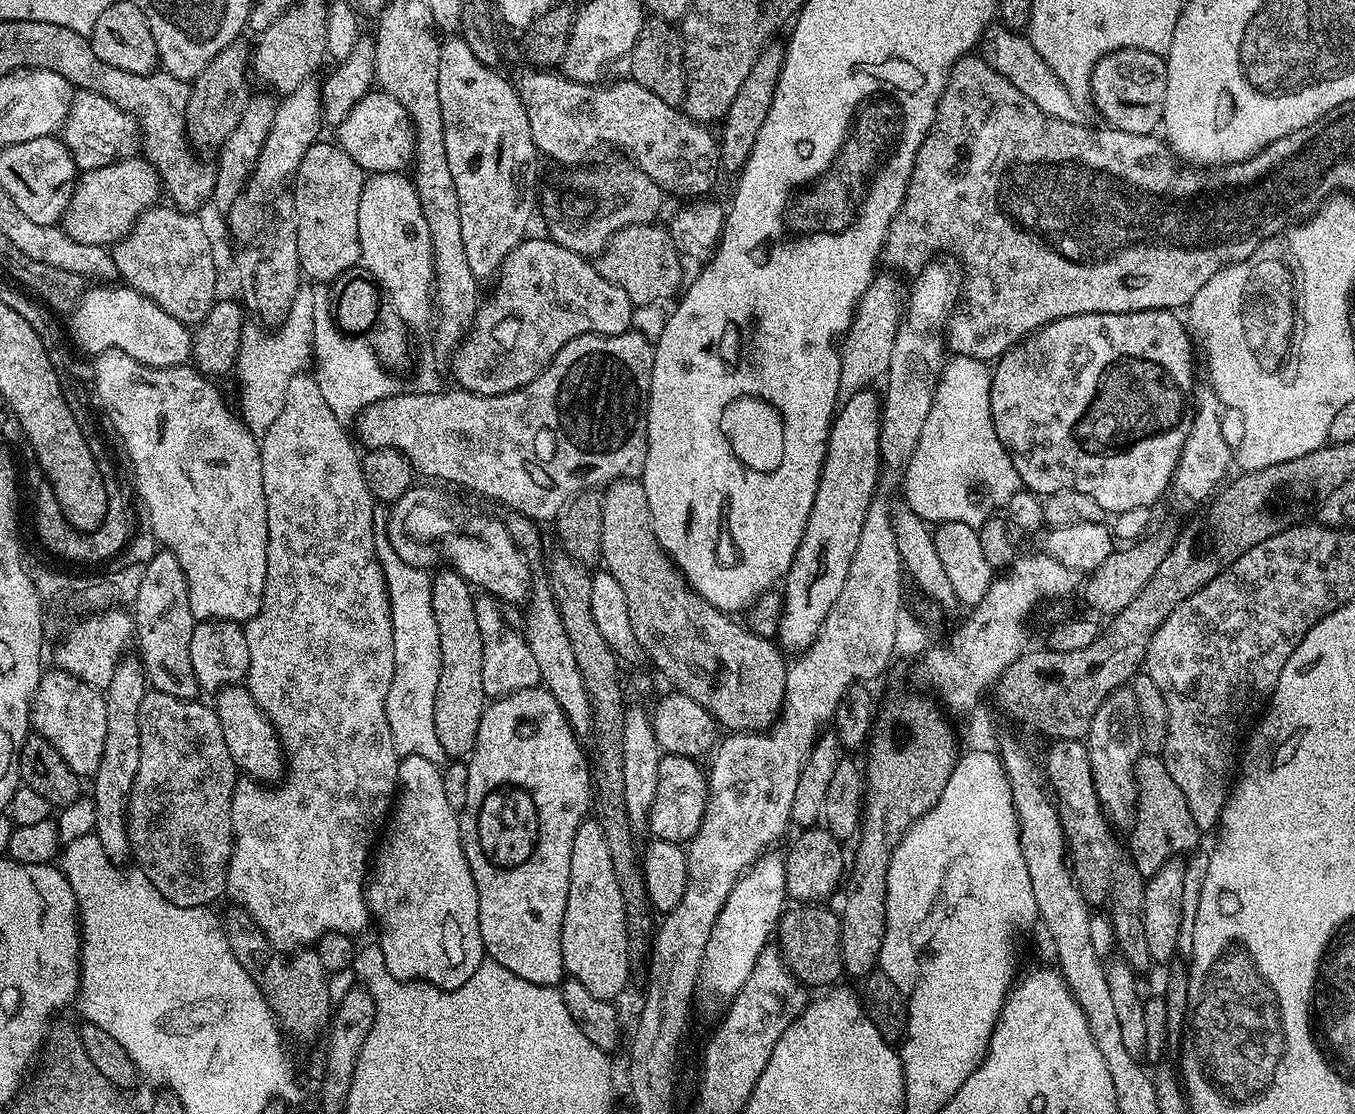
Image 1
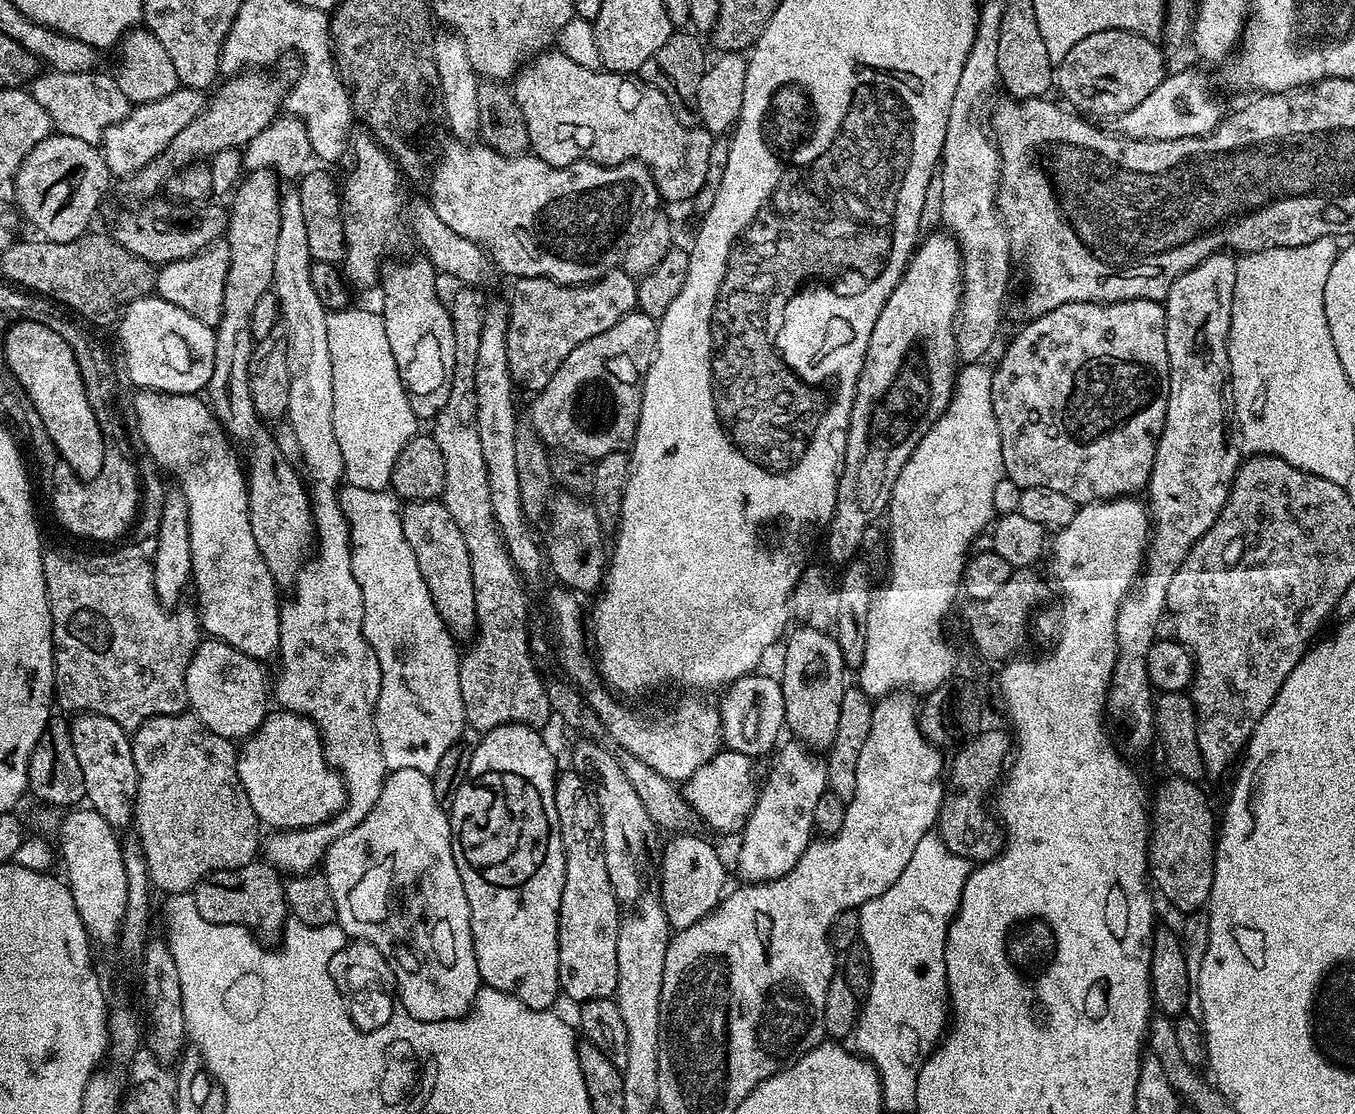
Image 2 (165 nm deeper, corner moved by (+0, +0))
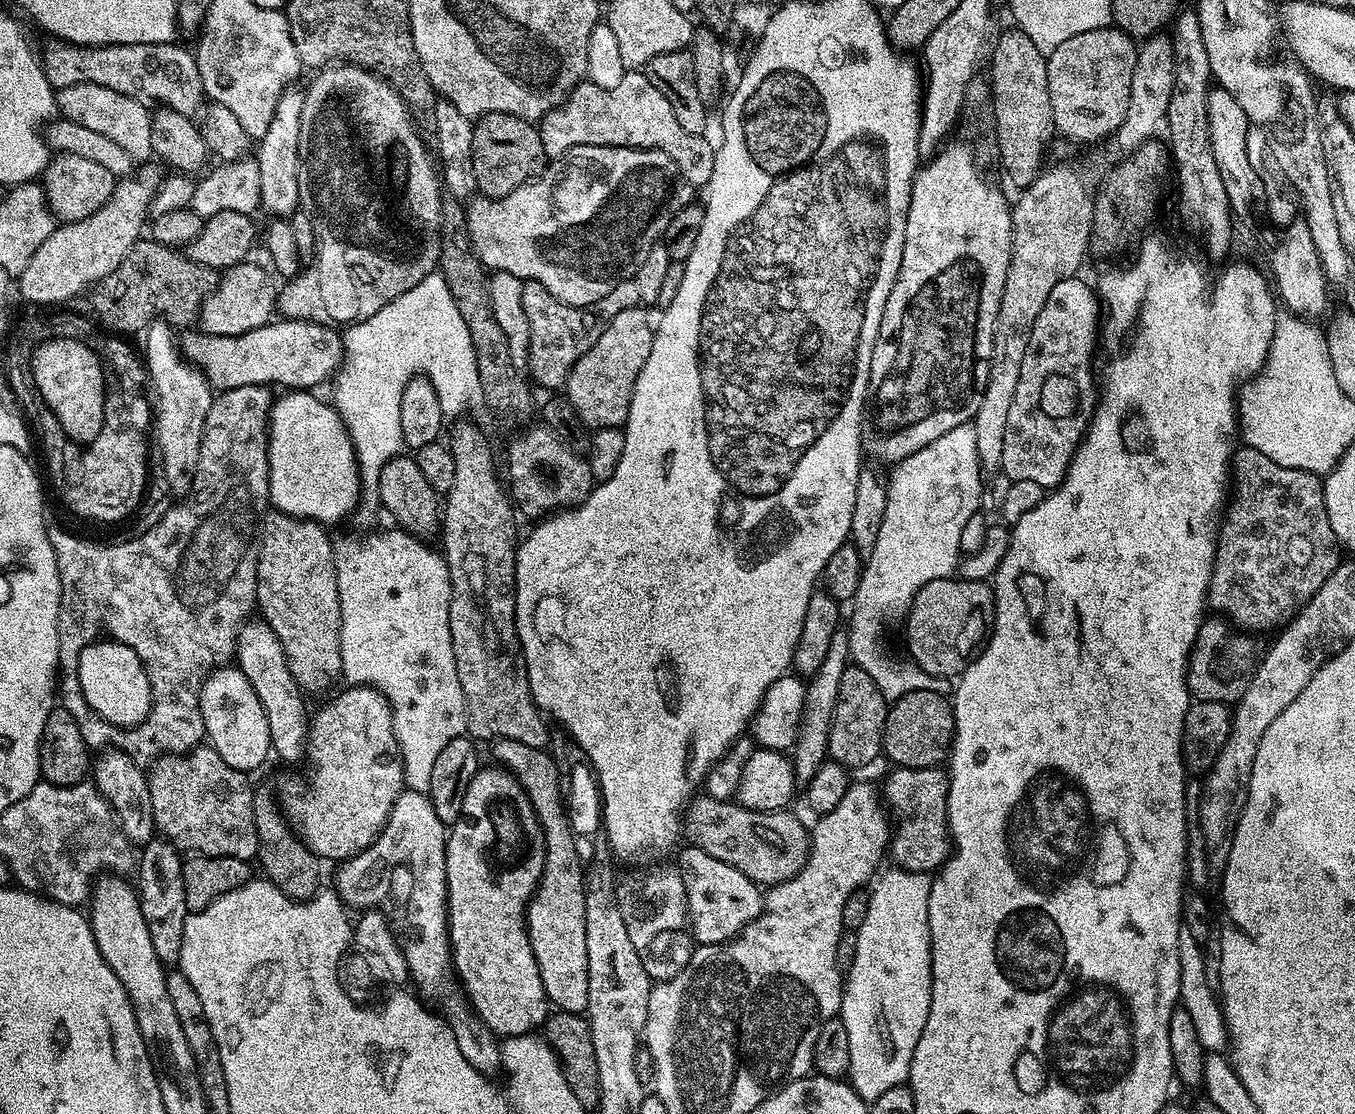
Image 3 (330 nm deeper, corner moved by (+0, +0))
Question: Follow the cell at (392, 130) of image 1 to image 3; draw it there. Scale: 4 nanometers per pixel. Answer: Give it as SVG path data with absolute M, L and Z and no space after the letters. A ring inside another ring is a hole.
M575 144L565 156L553 159L536 179L518 190L499 198L473 199L473 204L466 208L466 223L472 249L485 268L514 274L522 281L533 280L546 286L554 298L586 308L610 294L618 282L635 277L650 250L661 243L676 211L689 199L687 190L674 158L665 152Z

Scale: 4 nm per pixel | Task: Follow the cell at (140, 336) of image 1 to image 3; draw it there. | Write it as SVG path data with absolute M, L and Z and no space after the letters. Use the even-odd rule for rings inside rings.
M283 318L273 319L271 323L262 325L258 329L250 330L248 333L238 334L236 337L218 337L208 336L200 330L188 330L182 336L182 351L191 360L197 368L203 371L204 377L208 379L208 383L216 390L227 390L230 388L241 388L242 386L258 386L259 384L265 386L277 386L281 384L284 390L316 390L319 384L324 384L333 379L339 373L344 362L344 337L335 327L327 324L315 324L309 320L286 320Z

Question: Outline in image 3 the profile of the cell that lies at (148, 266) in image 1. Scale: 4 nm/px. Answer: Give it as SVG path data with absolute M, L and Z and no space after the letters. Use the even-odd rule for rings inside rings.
M245 260L231 268L225 269L220 278L220 289L205 300L205 307L200 313L198 321L201 331L208 336L236 337L238 334L248 333L250 330L258 329L262 326L262 320L266 318L272 303L272 287L277 284L270 284L268 279L272 277L271 271L265 266L262 267L253 260Z

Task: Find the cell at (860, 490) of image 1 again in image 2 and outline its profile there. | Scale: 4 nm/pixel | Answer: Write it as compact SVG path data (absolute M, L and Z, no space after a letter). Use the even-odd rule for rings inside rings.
M940 230L925 235L919 241L908 267L901 274L900 281L894 286L890 298L886 298L882 314L878 314L878 322L874 322L874 330L866 346L864 365L854 394L854 406L850 410L850 426L842 457L836 506L832 521L826 529L828 556L832 560L848 562L859 553L856 551L859 550L868 527L888 511L894 482L898 482L902 466L908 461L910 454L914 454L918 442L922 442L922 438L932 429L934 422L938 422L938 418L952 401L958 371L954 325L963 292L964 266L956 241Z

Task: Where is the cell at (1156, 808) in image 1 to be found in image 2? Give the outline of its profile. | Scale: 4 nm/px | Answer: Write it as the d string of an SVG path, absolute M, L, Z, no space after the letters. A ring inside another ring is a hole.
M1168 778L1168 781L1161 786L1160 789L1155 789L1154 792L1154 807L1150 812L1150 845L1148 848L1148 863L1150 865L1150 876L1160 887L1160 892L1173 904L1176 908L1181 908L1184 914L1189 914L1197 910L1203 909L1207 905L1210 894L1212 893L1212 883L1214 882L1214 866L1216 865L1216 841L1218 839L1218 816L1212 813L1212 808L1208 805L1208 796L1200 789L1201 785L1195 780L1181 780L1179 778Z

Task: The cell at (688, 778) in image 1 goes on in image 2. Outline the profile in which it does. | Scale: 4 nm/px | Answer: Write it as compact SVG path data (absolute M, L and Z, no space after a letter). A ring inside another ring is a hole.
M727 750L720 751L706 766L689 780L683 781L682 791L693 813L700 816L716 832L739 833L754 810L758 795L758 776L752 769L753 757Z

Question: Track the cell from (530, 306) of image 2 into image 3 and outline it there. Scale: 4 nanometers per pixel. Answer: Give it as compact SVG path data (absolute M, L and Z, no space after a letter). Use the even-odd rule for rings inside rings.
M635 279L618 282L610 294L602 297L597 304L579 308L573 304L562 302L533 280L524 281L522 286L522 306L526 309L526 322L530 322L530 350L528 351L528 367L532 372L531 379L544 388L563 389L568 383L572 367L598 342L602 330L622 310L630 310L641 303L638 298L638 286Z

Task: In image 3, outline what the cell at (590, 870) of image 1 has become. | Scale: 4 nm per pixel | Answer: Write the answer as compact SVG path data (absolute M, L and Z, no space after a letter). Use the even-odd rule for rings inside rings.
M498 740L491 745L492 756L497 765L503 766L507 771L511 772L519 782L520 787L524 789L528 795L528 800L532 804L532 809L536 811L536 819L540 822L540 829L544 831L544 869L540 875L540 884L536 888L535 894L528 901L528 910L526 913L526 923L528 925L528 941L530 942L530 950L534 950L534 958L538 962L538 974L542 978L542 986L546 990L549 1001L561 1012L579 1012L581 1014L588 1011L588 991L590 990L590 978L588 977L588 963L586 962L586 894L584 893L584 867L578 850L575 848L577 837L572 834L572 827L568 824L568 817L564 807L565 793L562 791L562 775L555 765L551 751L544 748L535 748L534 746L522 746L522 742L514 742L513 740Z

